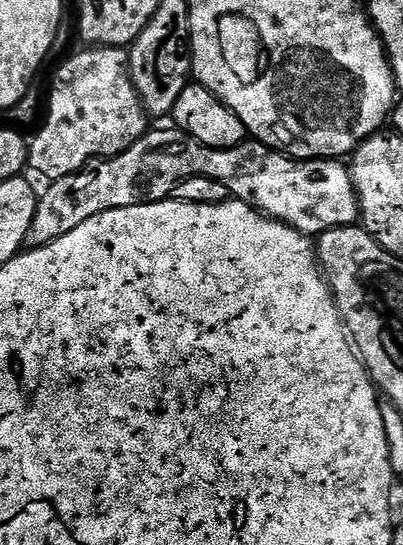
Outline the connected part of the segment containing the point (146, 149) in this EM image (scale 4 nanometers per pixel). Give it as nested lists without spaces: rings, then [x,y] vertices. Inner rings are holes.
[[[151,129],[123,154],[95,161],[77,174],[53,179],[47,185],[50,187],[41,191],[25,245],[30,248],[47,246],[52,240],[72,232],[72,228],[80,228],[84,220],[109,210],[167,201],[176,184],[196,176],[220,180],[220,184],[228,188],[231,199],[248,204],[268,218],[277,218],[285,226],[307,236],[353,226],[359,221],[358,193],[354,190],[350,166],[345,161],[332,158],[295,160],[253,140],[231,150],[209,150],[196,139],[189,138],[183,130],[169,129]]]

